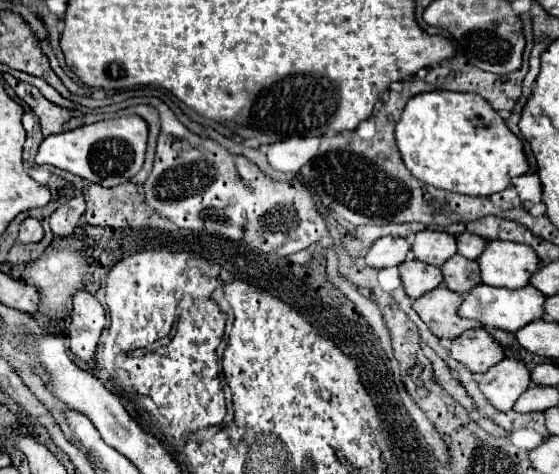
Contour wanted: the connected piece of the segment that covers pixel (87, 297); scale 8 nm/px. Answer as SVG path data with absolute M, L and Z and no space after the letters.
M78 291L74 295L74 311L70 323L70 351L82 359L90 361L96 353L100 333L106 325L106 313L94 295Z

